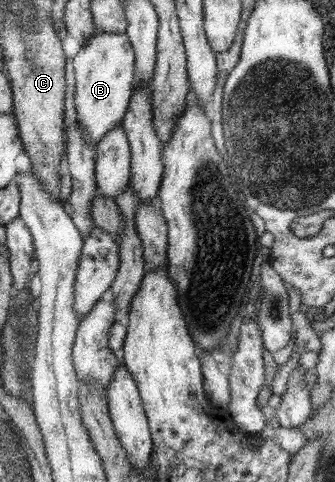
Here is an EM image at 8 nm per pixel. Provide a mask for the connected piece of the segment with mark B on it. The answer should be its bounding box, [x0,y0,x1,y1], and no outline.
[73,31,135,145]

